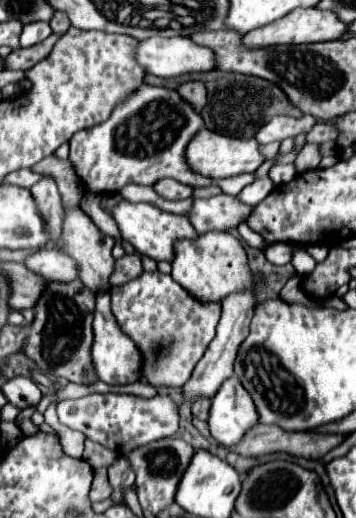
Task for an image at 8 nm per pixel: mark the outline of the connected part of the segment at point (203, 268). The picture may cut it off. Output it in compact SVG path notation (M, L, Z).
M207 231L195 239L177 239L171 267L171 277L201 301L219 301L251 285L251 269L247 265L245 249L241 241L227 231Z

